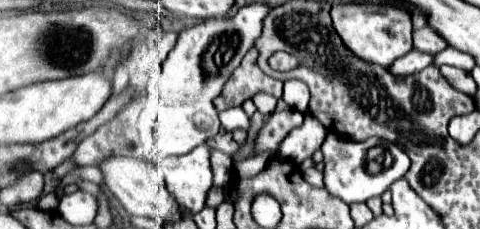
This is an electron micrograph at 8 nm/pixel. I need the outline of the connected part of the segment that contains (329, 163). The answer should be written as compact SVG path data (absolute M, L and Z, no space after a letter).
M328 133L328 139L324 141L324 147L322 147L324 163L326 163L324 183L326 183L328 193L338 197L338 199L342 199L348 205L366 203L370 197L382 195L396 179L402 179L406 175L408 167L410 167L410 159L398 145L396 145L396 165L392 165L390 169L380 171L376 175L368 173L368 169L366 169L366 153L368 153L368 149L372 149L372 147L376 147L380 143L382 143L380 137L370 137L366 141L334 141L334 143L330 143L330 133Z

